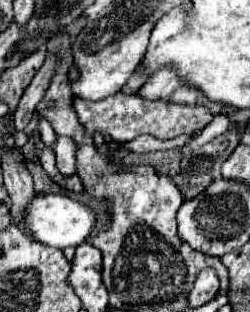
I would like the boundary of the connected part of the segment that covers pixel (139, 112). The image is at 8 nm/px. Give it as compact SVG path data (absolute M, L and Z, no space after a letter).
M115 94L111 98L99 100L99 102L87 102L81 98L75 98L75 112L79 114L79 120L87 128L89 134L95 134L95 130L101 130L103 136L111 136L117 142L131 142L133 138L141 134L151 134L159 140L177 138L181 134L197 134L211 122L211 112L203 106L171 106L169 102L147 102L139 98L137 94Z

